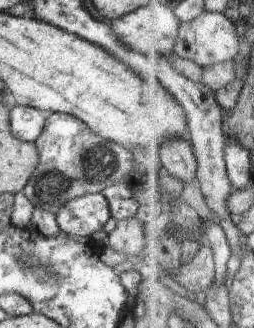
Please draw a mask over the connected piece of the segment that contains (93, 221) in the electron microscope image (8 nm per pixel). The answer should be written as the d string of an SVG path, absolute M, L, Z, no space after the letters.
M102 192L68 201L56 214L61 231L74 237L88 237L103 231L111 218L109 204Z

